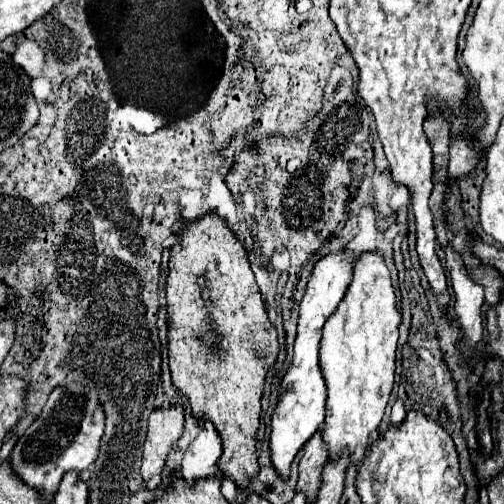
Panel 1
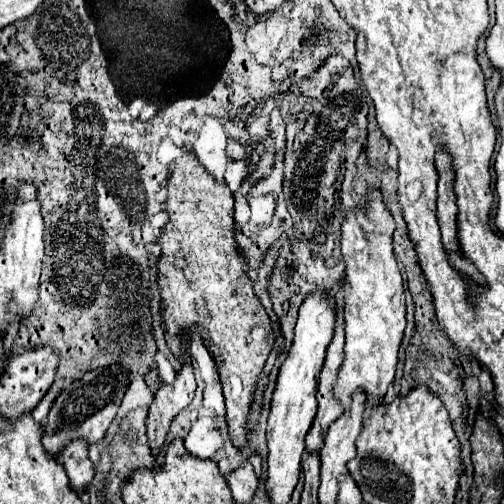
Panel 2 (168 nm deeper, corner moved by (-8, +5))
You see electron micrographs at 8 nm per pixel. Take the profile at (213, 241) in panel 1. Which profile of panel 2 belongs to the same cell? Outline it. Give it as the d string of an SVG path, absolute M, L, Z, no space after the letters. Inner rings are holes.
M186 152L176 160L166 190L164 212L168 214L168 222L158 236L162 252L156 278L162 298L160 310L166 344L176 356L180 356L186 346L180 342L180 330L192 330L204 338L224 384L230 436L236 446L244 446L246 414L252 404L258 374L272 350L274 332L266 310L254 296L252 282L236 248L232 218L234 198L230 188L212 178L192 152Z

